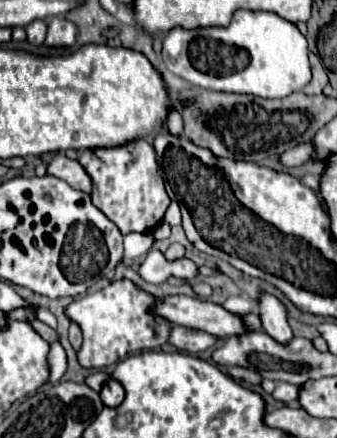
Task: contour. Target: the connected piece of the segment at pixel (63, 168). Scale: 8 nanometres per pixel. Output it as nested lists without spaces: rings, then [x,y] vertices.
[[[58,155],[48,163],[48,175],[68,181],[74,189],[80,189],[84,193],[90,193],[90,189],[92,189],[90,175],[82,169],[82,165],[78,161],[64,157],[64,155]]]

